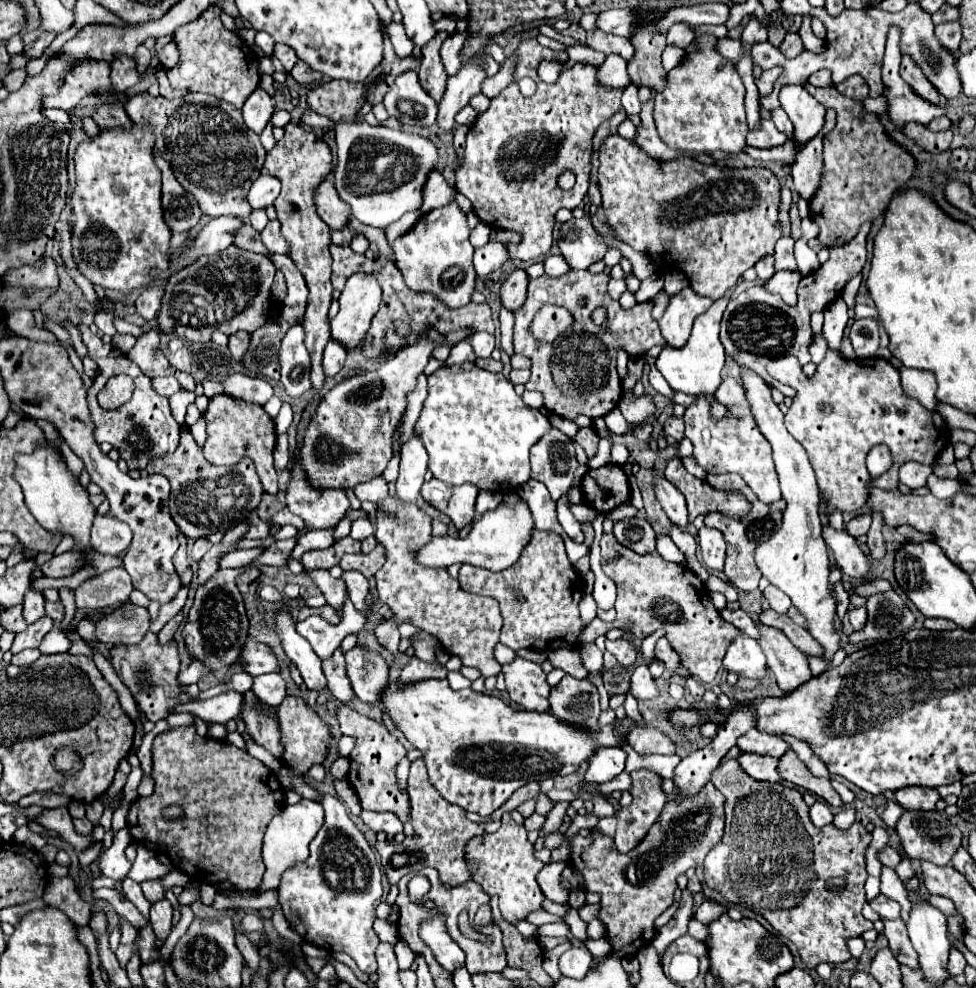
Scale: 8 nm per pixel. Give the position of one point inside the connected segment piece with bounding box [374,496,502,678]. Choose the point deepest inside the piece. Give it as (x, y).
(468, 626)

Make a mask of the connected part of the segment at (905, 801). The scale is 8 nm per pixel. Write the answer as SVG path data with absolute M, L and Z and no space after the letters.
M906 786L894 792L894 800L904 810L934 810L938 798L940 796L934 788L922 788L922 786Z

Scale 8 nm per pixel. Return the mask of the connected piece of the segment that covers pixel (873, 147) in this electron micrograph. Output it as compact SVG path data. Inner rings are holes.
M804 86L826 108L836 108L836 126L824 136L824 176L822 186L810 202L810 216L820 226L818 240L830 246L842 246L850 242L860 226L874 220L890 202L896 188L908 182L914 174L914 158L894 144L876 114L864 110L862 102L842 96L834 86L816 88Z

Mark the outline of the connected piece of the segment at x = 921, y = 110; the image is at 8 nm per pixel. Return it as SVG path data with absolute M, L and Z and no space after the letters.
M890 28L888 32L888 44L886 44L886 56L884 56L884 68L882 68L882 80L884 80L884 96L888 102L888 116L890 120L898 126L904 128L908 122L920 122L928 124L934 116L946 114L942 106L930 104L916 96L910 86L900 78L898 68L900 68L900 36L898 28Z

